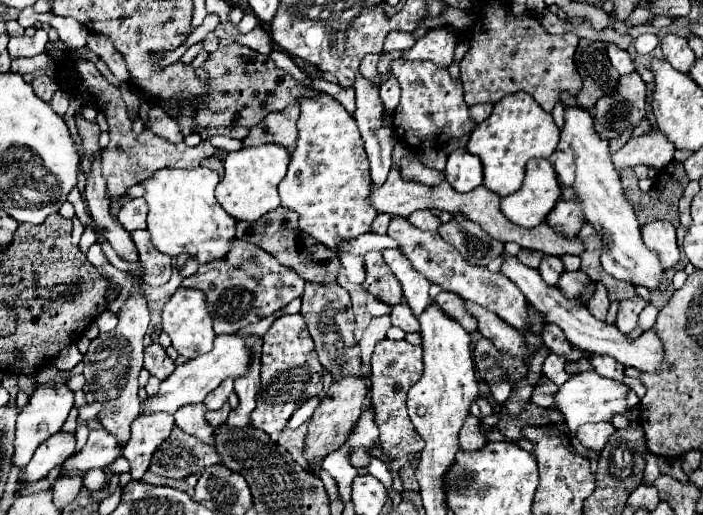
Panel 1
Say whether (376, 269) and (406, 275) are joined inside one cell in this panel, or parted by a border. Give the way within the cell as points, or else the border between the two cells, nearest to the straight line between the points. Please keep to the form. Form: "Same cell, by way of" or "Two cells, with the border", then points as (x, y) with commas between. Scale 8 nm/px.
Two cells, with the border (381, 252), (384, 262), (389, 266), (392, 274), (397, 278), (402, 287), (405, 301)

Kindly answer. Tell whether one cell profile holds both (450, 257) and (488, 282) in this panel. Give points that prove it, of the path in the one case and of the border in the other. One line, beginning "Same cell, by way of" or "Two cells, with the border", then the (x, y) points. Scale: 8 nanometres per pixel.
Same cell, by way of (458, 260)

